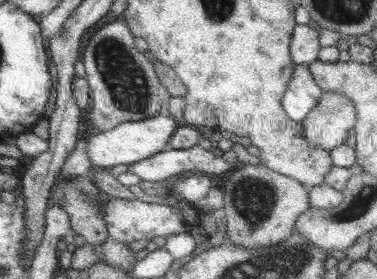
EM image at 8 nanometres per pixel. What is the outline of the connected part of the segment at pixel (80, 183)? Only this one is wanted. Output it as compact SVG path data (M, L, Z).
M60 172L55 179L55 185L51 187L50 196L53 204L59 204L65 212L68 212L73 233L84 238L86 244L103 244L105 240L109 239L107 221L101 215L109 196L106 196L89 176L77 175L75 179L71 179Z

